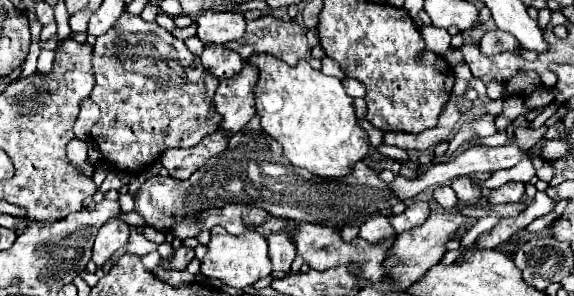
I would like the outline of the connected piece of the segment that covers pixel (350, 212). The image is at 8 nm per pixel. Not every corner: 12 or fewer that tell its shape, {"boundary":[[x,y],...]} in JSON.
{"boundary":[[258,116],[192,178],[152,176],[134,210],[248,204],[342,230],[398,200],[364,162],[340,178],[292,166]]}

